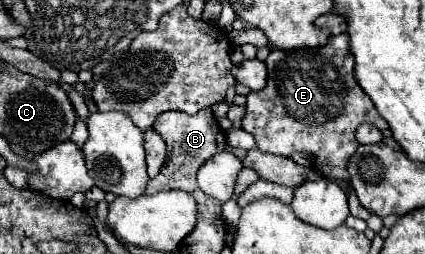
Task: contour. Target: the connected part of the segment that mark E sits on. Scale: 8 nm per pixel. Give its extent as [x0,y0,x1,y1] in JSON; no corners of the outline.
[243,32,387,184]

